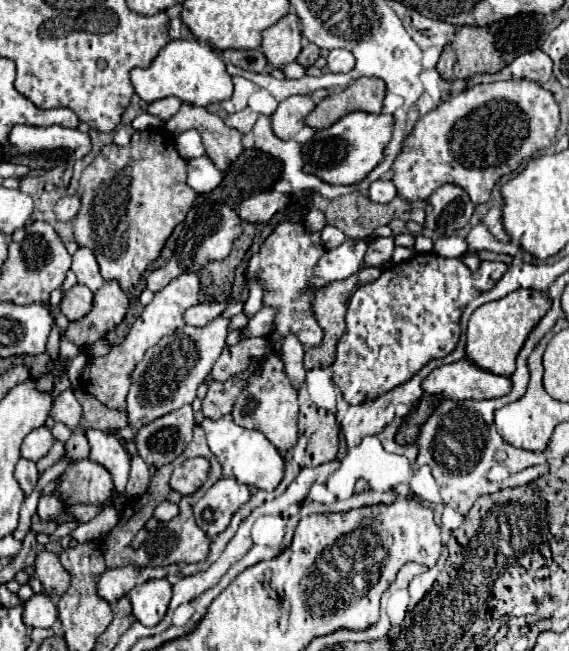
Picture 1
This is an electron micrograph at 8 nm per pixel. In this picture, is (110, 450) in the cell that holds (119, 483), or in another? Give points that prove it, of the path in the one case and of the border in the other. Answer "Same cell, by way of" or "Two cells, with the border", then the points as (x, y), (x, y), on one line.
Same cell, by way of (120, 466)

